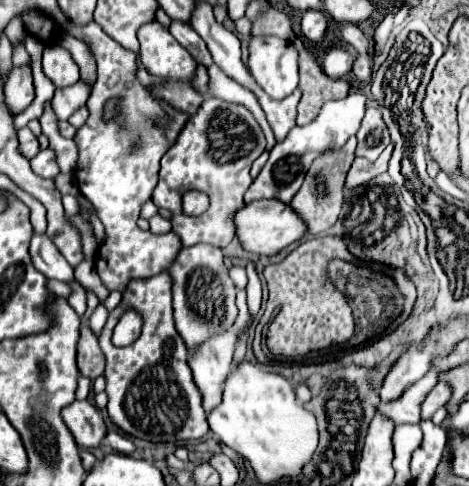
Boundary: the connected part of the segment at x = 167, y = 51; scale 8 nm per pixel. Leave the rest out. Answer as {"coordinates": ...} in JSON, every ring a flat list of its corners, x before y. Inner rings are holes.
{"coordinates":[[152,22,152,24,146,24,138,30,138,40,140,40,140,60,144,64,144,68,150,72,150,74,156,74,156,76,162,76,166,78,166,84,164,86,158,86,154,88,154,94,160,98,160,100,166,100,168,104,176,106,178,110,186,112,186,114,196,114,200,102,204,100,202,94,198,94,192,86,190,86,190,80,194,76,194,70,196,70,196,62,194,58,188,54,186,48,182,48,174,38,172,34,160,26,158,22]]}

